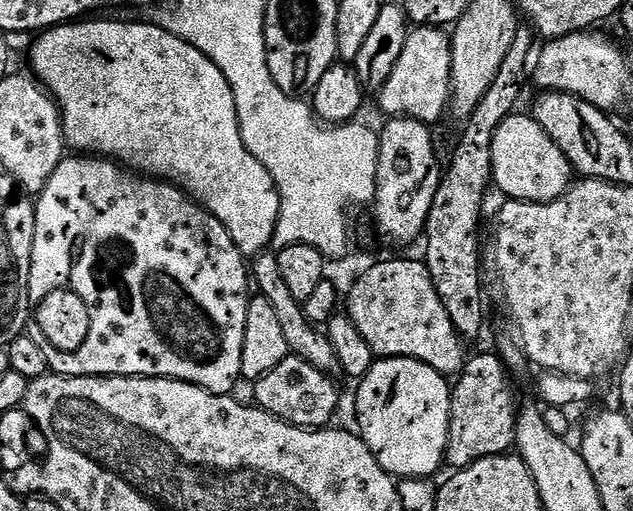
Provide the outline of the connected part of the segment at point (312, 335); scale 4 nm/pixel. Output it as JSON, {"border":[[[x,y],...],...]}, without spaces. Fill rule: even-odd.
{"border":[[[266,251],[252,258],[251,281],[256,292],[265,297],[267,303],[271,303],[271,307],[275,307],[275,312],[283,330],[283,336],[287,339],[290,354],[311,363],[311,367],[315,367],[320,373],[326,375],[340,374],[341,364],[335,355],[335,347],[331,347],[328,336],[318,326],[312,325],[305,318],[302,302],[297,301],[295,295],[291,295],[287,282],[283,279],[282,273],[279,272],[279,259],[276,252]]]}

